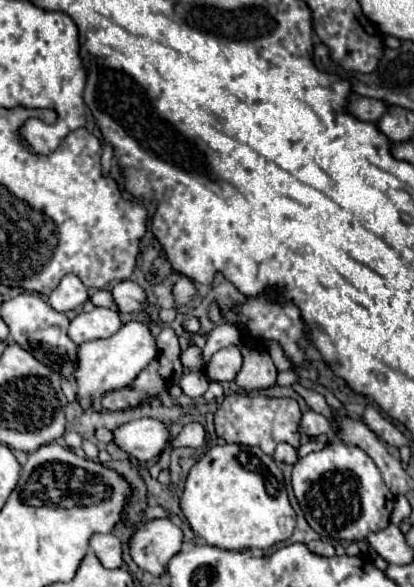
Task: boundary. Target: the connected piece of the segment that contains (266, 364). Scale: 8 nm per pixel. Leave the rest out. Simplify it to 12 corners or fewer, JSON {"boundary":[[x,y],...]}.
{"boundary":[[244,345],[242,389],[268,389],[276,367],[268,353],[248,353]]}

